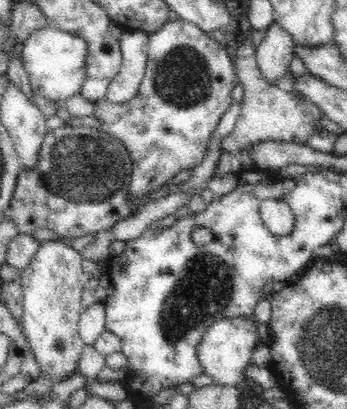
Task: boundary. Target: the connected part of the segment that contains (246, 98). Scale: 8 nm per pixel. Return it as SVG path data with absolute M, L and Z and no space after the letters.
M250 35L241 43L233 57L233 66L237 74L237 83L243 87L243 98L239 105L239 117L235 123L233 131L222 141L222 149L239 156L240 151L245 147L246 142L258 141L284 141L295 142L301 145L307 144L307 137L319 133L323 128L315 129L315 124L321 117L321 110L313 102L295 94L280 89L275 84L269 85L265 89L267 93L257 93L259 85L265 85L265 78L257 77L257 65L251 63L241 63L239 65L239 53L256 53L256 46L251 42Z

